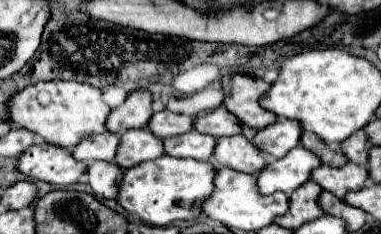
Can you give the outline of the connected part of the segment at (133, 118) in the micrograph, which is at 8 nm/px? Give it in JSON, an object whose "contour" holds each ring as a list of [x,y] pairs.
{"contour":[[[146,90],[132,92],[124,104],[112,110],[106,120],[106,130],[112,134],[122,134],[130,128],[144,128],[152,116],[152,96]]]}

